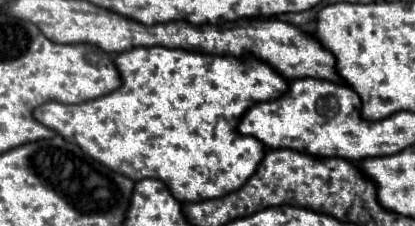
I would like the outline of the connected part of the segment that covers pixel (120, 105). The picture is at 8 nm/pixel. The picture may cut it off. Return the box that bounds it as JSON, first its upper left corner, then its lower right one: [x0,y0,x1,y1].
[34,45,290,203]

